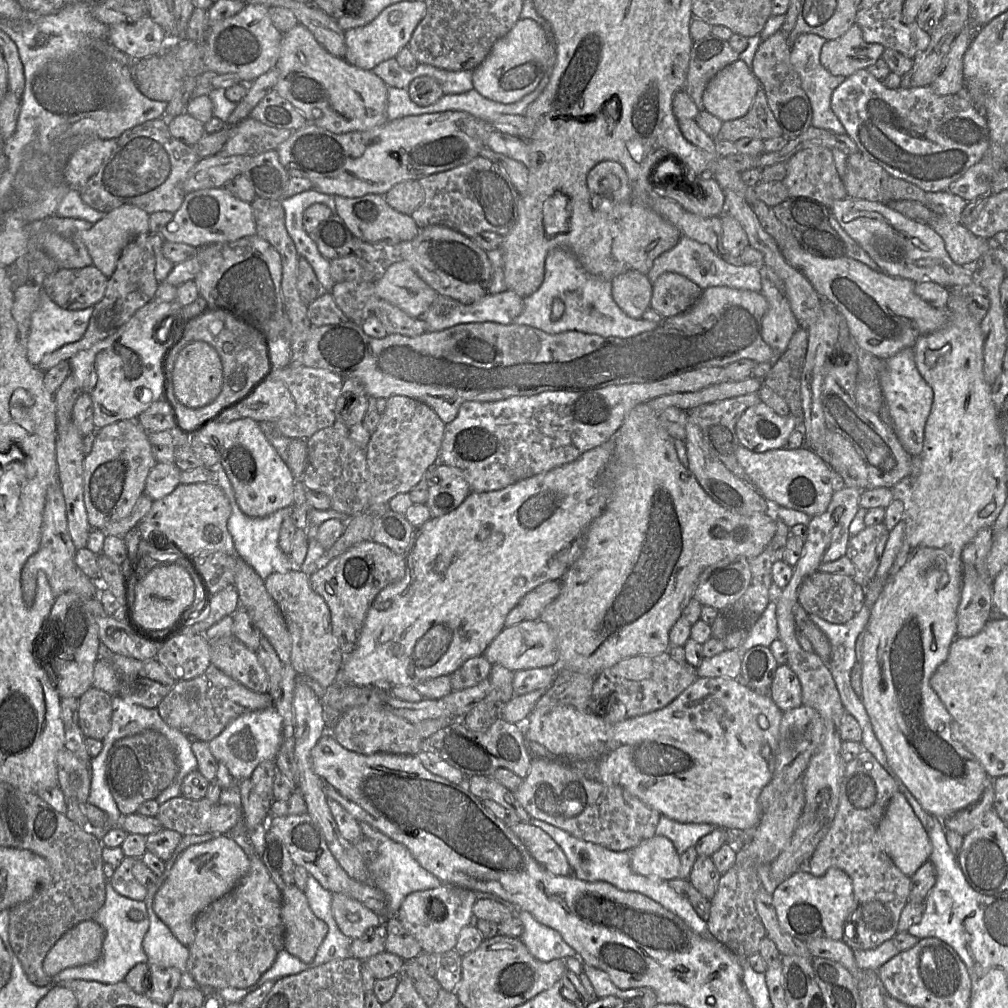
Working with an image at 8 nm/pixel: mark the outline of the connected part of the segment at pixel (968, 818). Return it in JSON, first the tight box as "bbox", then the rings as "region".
{"bbox":[942,779,994,837],"region":[[[988,779],[981,798],[971,806],[942,820],[946,830],[953,830],[963,837],[972,831],[984,814],[994,808],[994,781]]]}

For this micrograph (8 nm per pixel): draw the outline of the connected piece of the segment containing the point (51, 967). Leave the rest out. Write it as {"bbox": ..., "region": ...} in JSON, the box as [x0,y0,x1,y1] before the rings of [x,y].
{"bbox":[43,919,105,977],"region":[[[93,919],[78,923],[52,946],[43,960],[44,973],[54,977],[66,968],[95,963],[102,955],[105,932]]]}

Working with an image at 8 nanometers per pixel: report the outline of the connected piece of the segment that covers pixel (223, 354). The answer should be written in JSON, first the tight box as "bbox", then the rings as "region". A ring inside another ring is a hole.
{"bbox":[163,308,269,429],"region":[[[206,308],[199,316],[188,321],[177,321],[172,326],[174,329],[178,329],[178,335],[186,334],[186,338],[180,344],[175,344],[172,341],[169,346],[171,352],[167,363],[168,382],[164,389],[163,398],[171,404],[176,416],[177,427],[180,429],[194,427],[204,419],[214,415],[224,405],[244,395],[263,378],[269,366],[268,353],[264,346],[258,343],[255,333],[252,333],[242,320],[227,310]],[[182,325],[184,325],[183,332],[181,332]],[[195,341],[210,344],[219,354],[223,367],[223,384],[220,394],[213,402],[201,408],[191,409],[182,405],[174,395],[172,369],[178,353]]]}

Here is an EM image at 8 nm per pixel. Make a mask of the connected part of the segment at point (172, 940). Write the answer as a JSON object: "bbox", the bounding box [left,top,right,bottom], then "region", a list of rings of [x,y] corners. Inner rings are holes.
{"bbox":[143,832,227,989],"region":[[[207,832],[203,835],[188,835],[183,836],[181,842],[176,847],[172,857],[165,862],[164,873],[158,877],[156,884],[149,889],[147,889],[147,896],[145,899],[145,904],[147,907],[148,917],[150,921],[149,929],[143,940],[143,949],[148,957],[148,965],[156,965],[162,968],[176,968],[181,973],[180,987],[190,989],[190,988],[201,988],[198,983],[192,978],[187,969],[187,961],[189,957],[189,948],[181,944],[177,938],[173,935],[170,929],[164,924],[164,922],[155,914],[153,910],[154,897],[159,889],[162,887],[164,882],[170,875],[172,868],[174,867],[177,859],[180,855],[190,846],[208,842],[216,837],[224,835],[227,833],[216,833],[216,832]]]}

